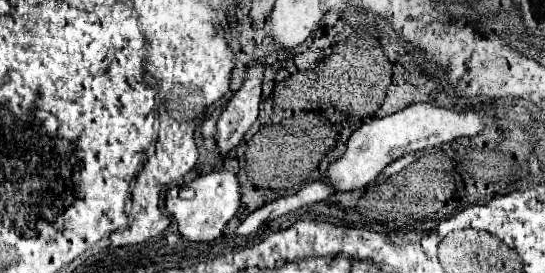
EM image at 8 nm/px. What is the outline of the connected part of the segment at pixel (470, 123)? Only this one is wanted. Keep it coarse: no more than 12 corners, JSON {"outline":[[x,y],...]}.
{"outline":[[414,103],[358,127],[328,165],[334,193],[406,153],[472,137],[484,113]]}

